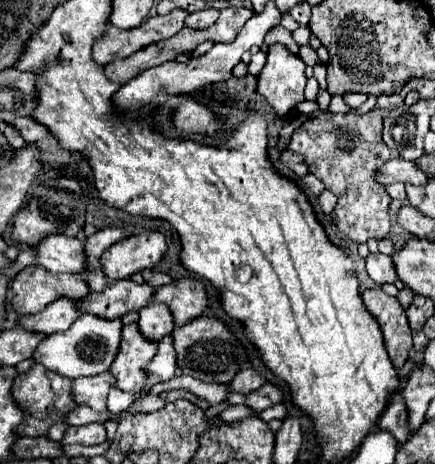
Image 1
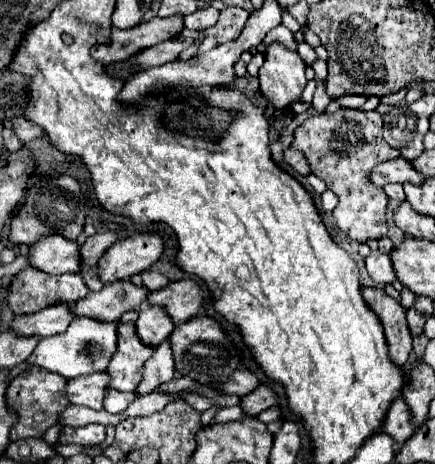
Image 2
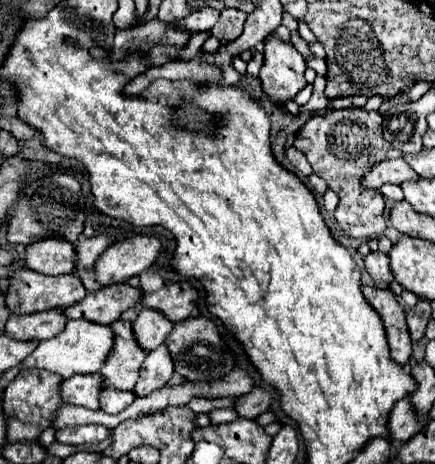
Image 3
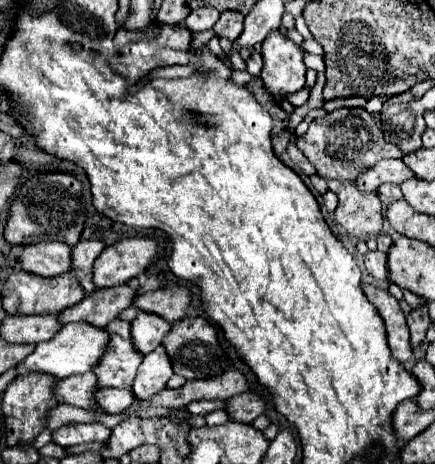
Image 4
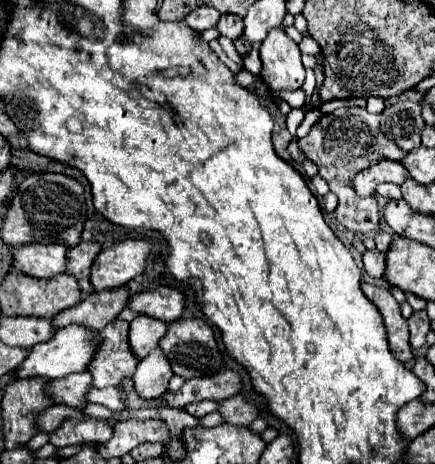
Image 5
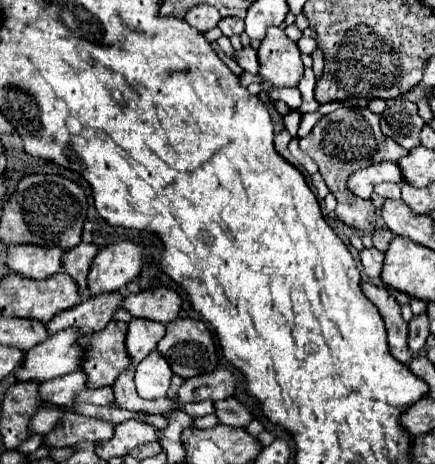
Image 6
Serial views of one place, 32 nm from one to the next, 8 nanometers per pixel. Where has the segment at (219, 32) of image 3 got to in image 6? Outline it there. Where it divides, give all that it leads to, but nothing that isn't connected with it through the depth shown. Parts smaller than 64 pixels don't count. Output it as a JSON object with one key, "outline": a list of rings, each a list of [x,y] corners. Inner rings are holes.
{"outline":[[[222,18],[220,20],[220,24],[218,24],[218,28],[224,32],[224,36],[232,36],[232,34],[236,34],[236,36],[240,36],[242,32],[244,32],[244,20],[240,20],[240,18]]]}

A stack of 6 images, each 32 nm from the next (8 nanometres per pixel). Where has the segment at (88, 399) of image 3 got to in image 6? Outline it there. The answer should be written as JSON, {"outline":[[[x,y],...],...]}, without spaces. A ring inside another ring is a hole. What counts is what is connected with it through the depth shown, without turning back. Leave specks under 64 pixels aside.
{"outline":[[[70,372],[56,380],[46,380],[38,386],[38,396],[44,404],[50,406],[74,406],[74,394],[86,388],[84,372]]]}

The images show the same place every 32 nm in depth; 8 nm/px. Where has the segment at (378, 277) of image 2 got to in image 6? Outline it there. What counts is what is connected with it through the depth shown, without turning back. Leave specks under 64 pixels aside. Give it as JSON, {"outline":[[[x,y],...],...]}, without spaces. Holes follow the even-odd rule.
{"outline":[[[364,248],[364,250],[360,250],[360,262],[362,262],[362,272],[368,278],[378,278],[382,272],[384,254],[376,248]]]}

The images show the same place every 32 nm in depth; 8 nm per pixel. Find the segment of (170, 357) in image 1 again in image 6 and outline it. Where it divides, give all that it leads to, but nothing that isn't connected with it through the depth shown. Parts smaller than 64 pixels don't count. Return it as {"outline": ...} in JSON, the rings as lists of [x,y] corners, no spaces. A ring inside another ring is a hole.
{"outline":[[[154,350],[136,368],[138,396],[146,400],[166,398],[170,388],[170,378],[172,378],[172,370],[168,362]]]}

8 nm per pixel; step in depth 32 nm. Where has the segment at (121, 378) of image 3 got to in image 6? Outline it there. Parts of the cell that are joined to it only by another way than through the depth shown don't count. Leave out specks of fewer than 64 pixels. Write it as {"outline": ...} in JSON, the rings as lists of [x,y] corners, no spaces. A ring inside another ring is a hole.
{"outline":[[[110,322],[102,332],[84,338],[84,348],[88,348],[88,356],[84,356],[84,374],[88,378],[88,388],[112,386],[116,376],[130,364],[124,350],[124,336],[126,324]]]}

